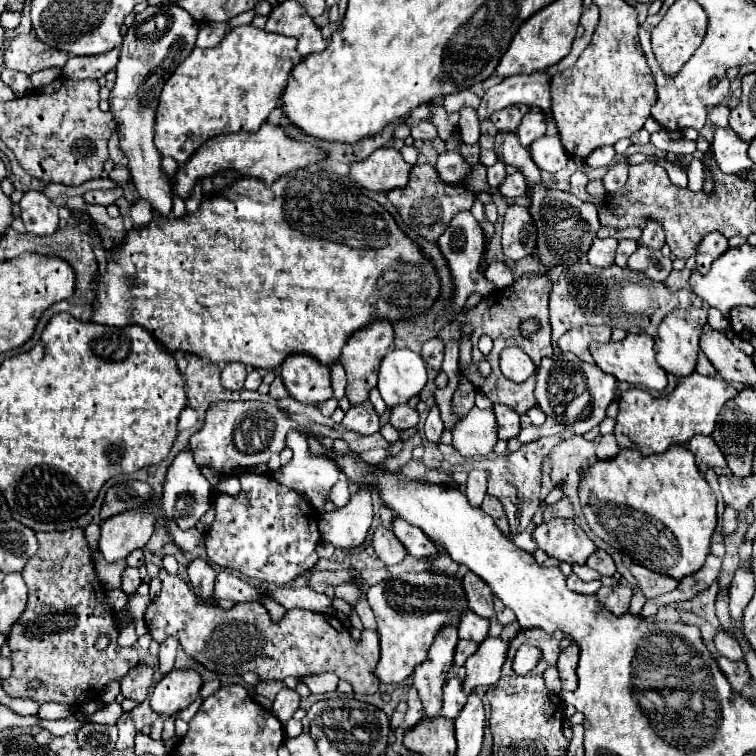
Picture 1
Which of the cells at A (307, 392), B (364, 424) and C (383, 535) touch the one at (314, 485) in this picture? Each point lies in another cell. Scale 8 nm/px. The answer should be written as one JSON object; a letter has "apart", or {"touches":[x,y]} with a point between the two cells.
{"A":"apart","B":"apart","C":"apart"}

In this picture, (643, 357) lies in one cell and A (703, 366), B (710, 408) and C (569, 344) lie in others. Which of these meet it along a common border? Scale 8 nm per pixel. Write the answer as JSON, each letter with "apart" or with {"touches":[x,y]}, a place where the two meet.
{"A":"apart","B":{"touches":[646,389]},"C":{"touches":[590,351]}}

